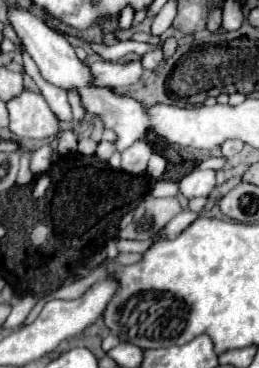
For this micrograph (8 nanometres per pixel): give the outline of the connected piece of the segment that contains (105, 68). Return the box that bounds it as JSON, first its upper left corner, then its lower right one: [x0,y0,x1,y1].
[89,59,143,87]

